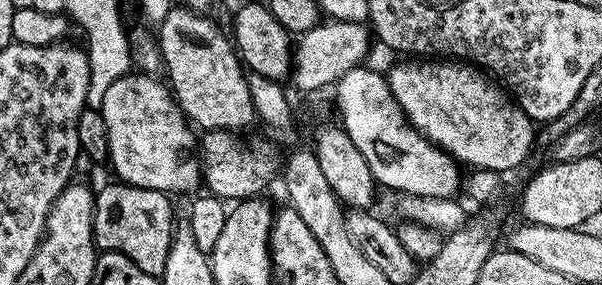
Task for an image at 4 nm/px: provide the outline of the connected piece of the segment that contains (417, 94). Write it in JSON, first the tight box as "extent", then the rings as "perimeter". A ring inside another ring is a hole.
{"extent":[385,60,536,172],"perimeter":[[[462,60],[399,61],[403,62],[386,71],[385,77],[397,104],[403,109],[403,117],[414,130],[424,134],[434,146],[441,147],[456,162],[475,170],[504,172],[521,165],[530,156],[531,145],[535,142],[536,123],[520,106],[515,105],[510,93],[492,81],[484,71]]]}

